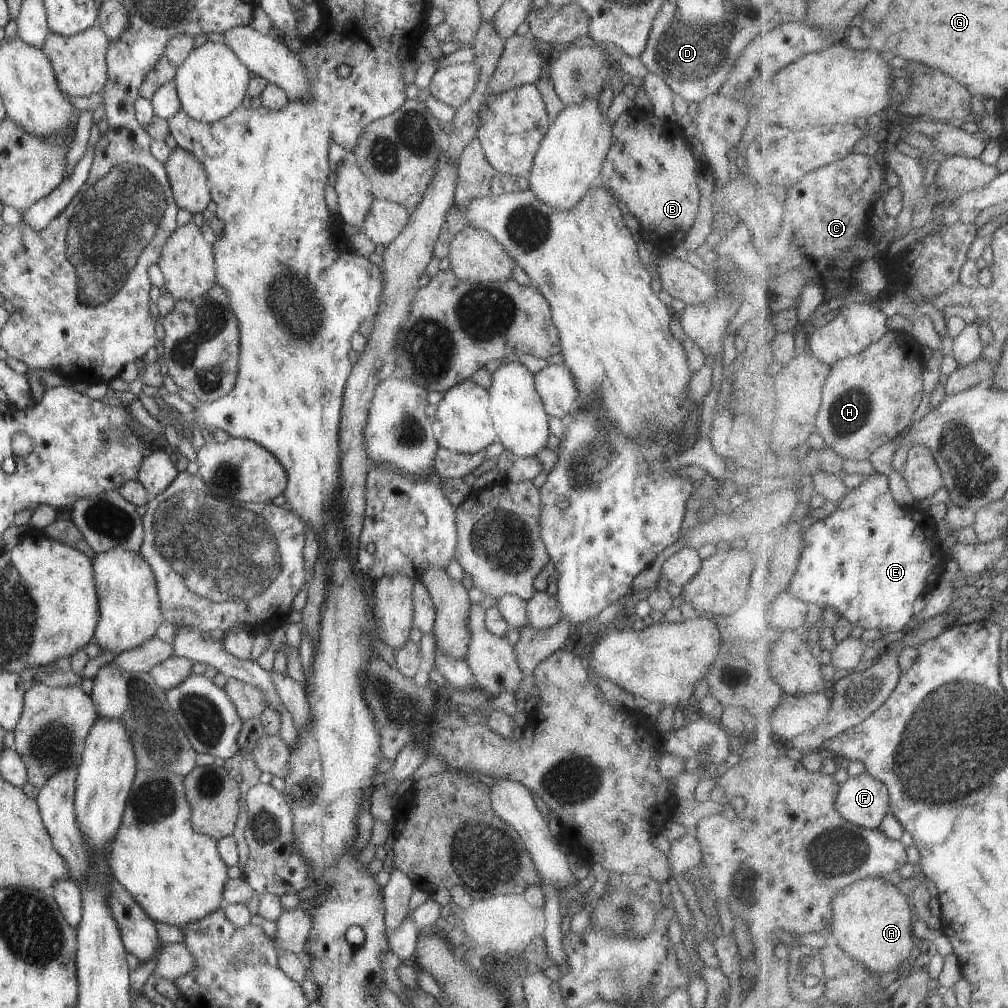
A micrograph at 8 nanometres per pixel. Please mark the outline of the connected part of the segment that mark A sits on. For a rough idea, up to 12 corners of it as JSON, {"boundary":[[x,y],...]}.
{"boundary":[[867,877],[833,895],[832,942],[879,976],[912,968],[907,893]]}

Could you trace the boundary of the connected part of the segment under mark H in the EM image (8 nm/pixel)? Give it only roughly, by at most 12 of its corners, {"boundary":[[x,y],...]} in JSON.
{"boundary":[[889,331],[832,366],[816,425],[869,460],[923,400],[919,341]]}

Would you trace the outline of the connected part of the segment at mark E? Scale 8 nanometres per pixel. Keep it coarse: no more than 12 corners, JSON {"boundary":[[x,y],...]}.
{"boundary":[[874,473],[803,536],[792,593],[912,627],[948,557]]}

